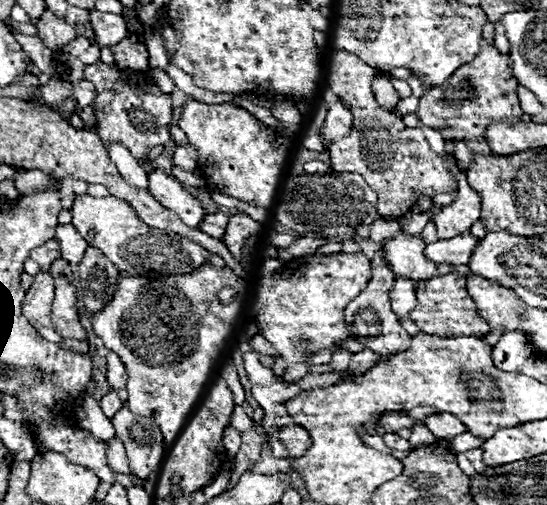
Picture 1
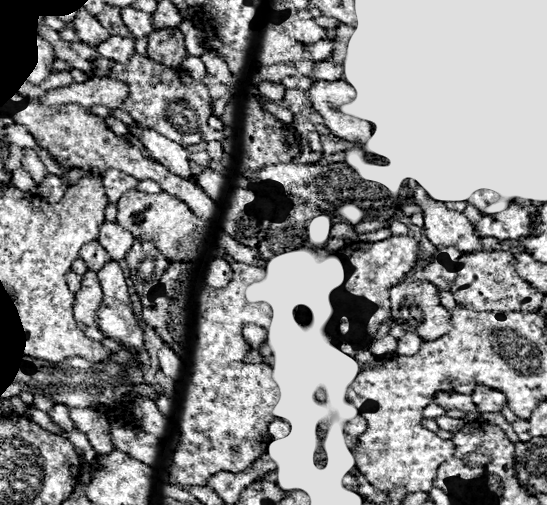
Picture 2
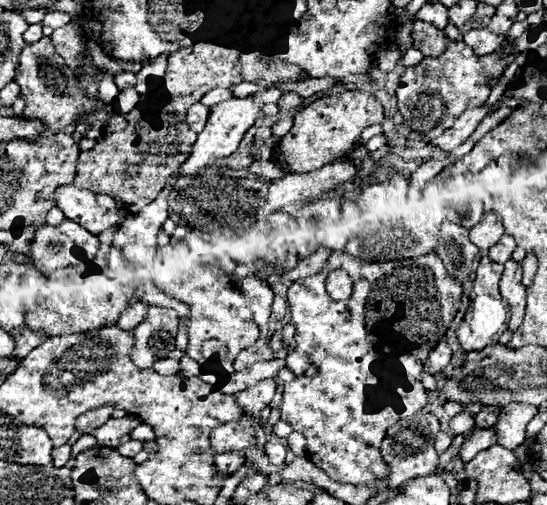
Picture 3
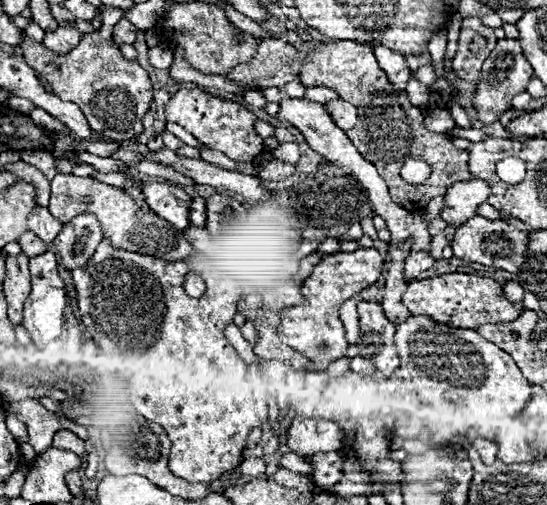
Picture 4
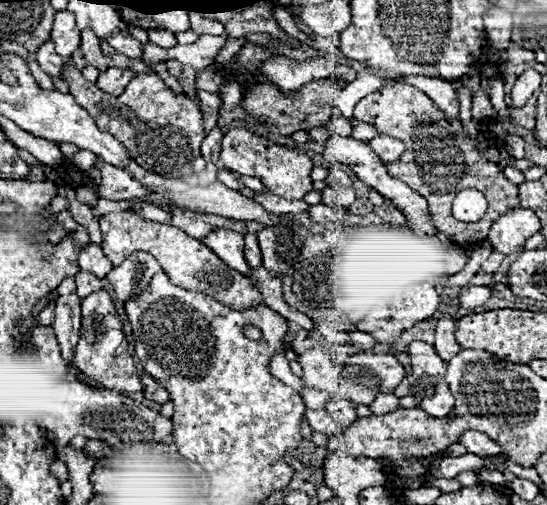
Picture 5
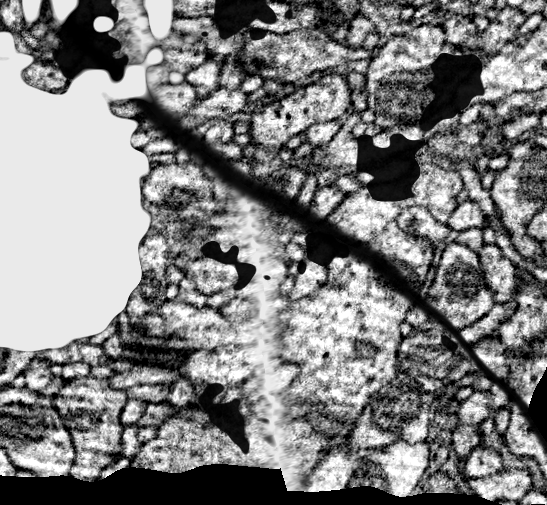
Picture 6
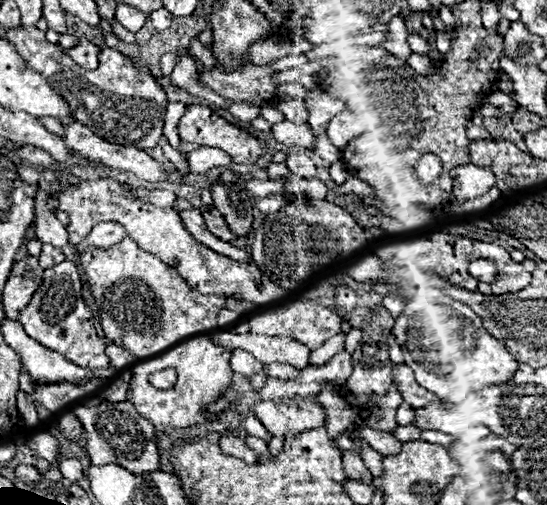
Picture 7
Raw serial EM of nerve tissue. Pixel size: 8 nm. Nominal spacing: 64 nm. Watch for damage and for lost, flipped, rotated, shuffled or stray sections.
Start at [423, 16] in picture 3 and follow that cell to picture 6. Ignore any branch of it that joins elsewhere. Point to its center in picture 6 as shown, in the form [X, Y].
[412, 75]

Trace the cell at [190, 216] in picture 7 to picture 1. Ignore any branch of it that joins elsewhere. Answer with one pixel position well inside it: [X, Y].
[164, 188]

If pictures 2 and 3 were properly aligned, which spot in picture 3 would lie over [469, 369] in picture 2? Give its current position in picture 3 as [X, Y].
[107, 395]

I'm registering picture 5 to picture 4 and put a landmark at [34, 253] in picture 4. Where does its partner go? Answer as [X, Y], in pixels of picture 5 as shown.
[87, 296]

